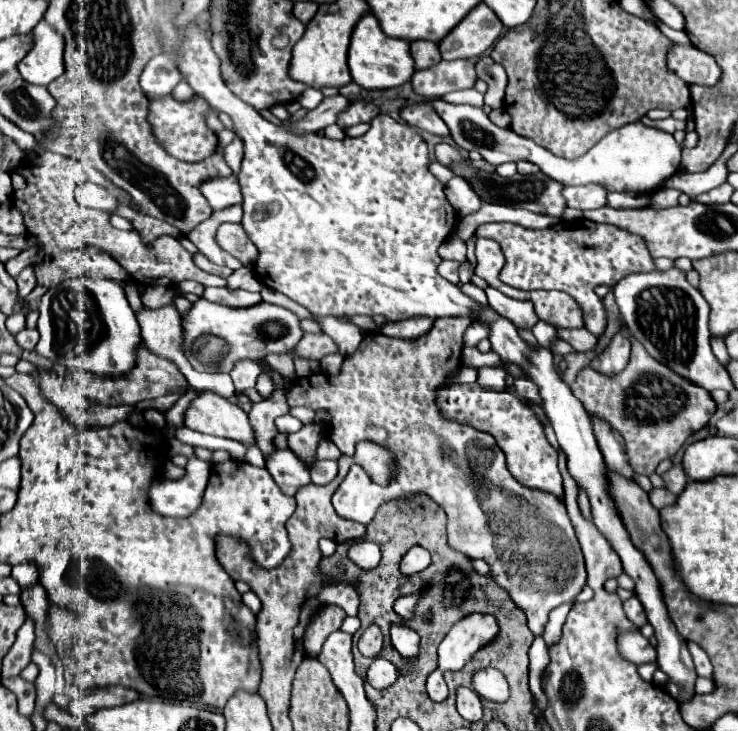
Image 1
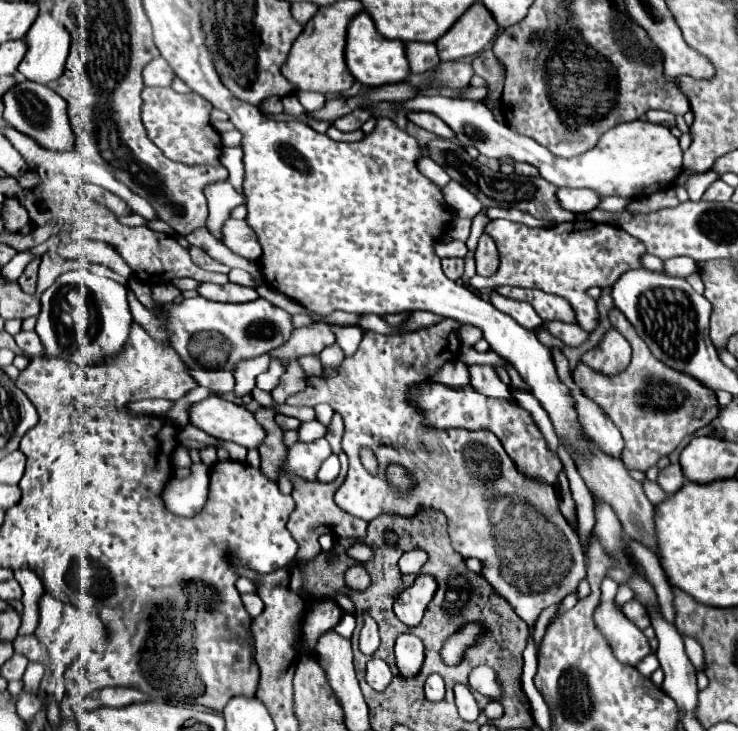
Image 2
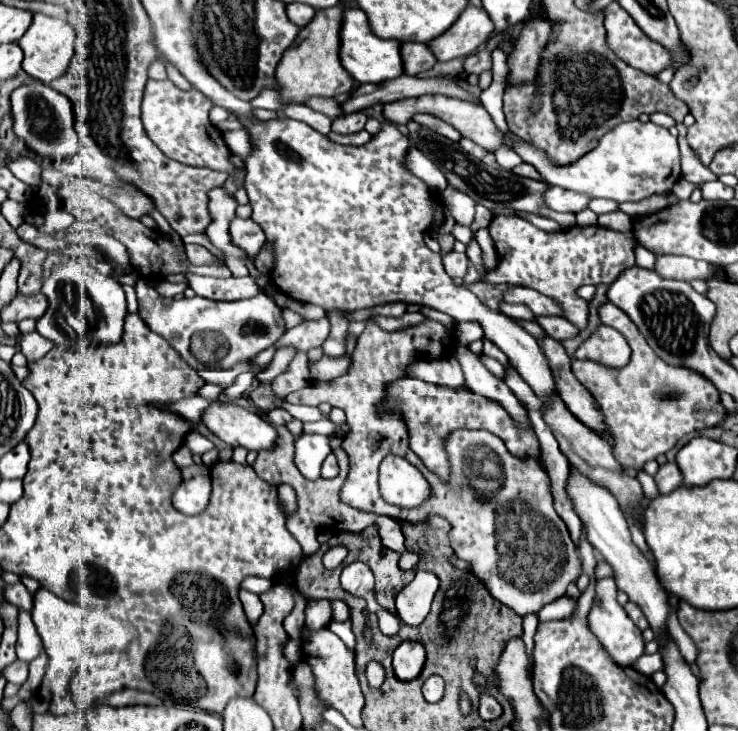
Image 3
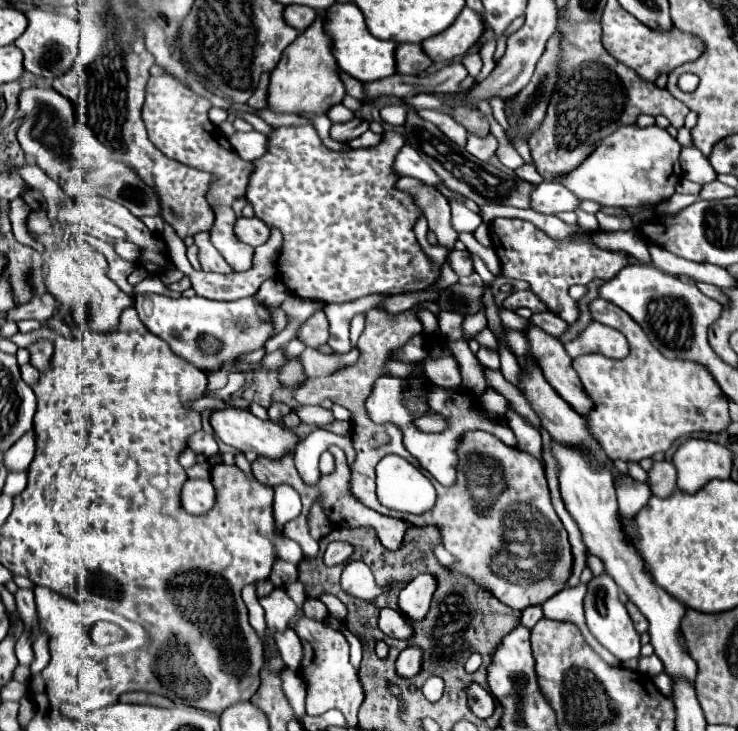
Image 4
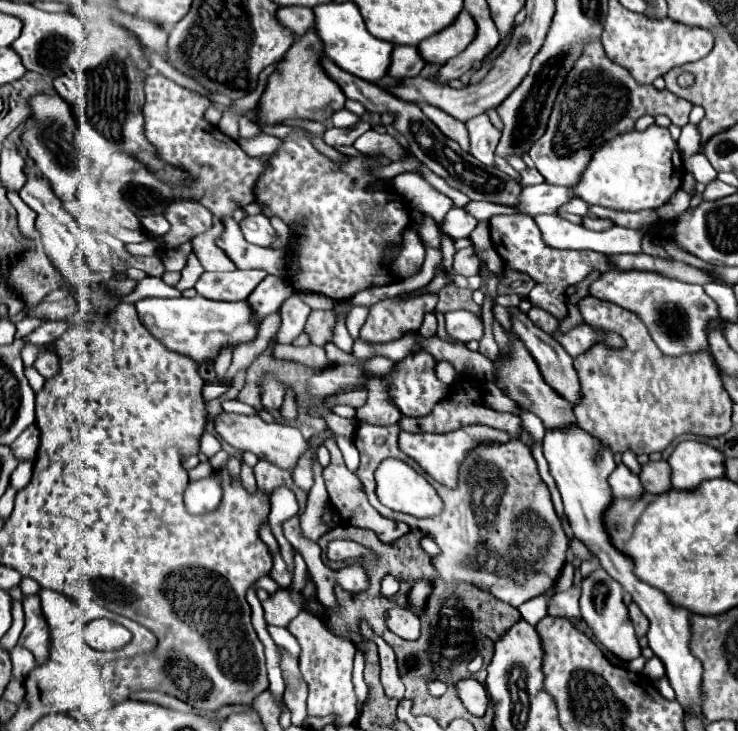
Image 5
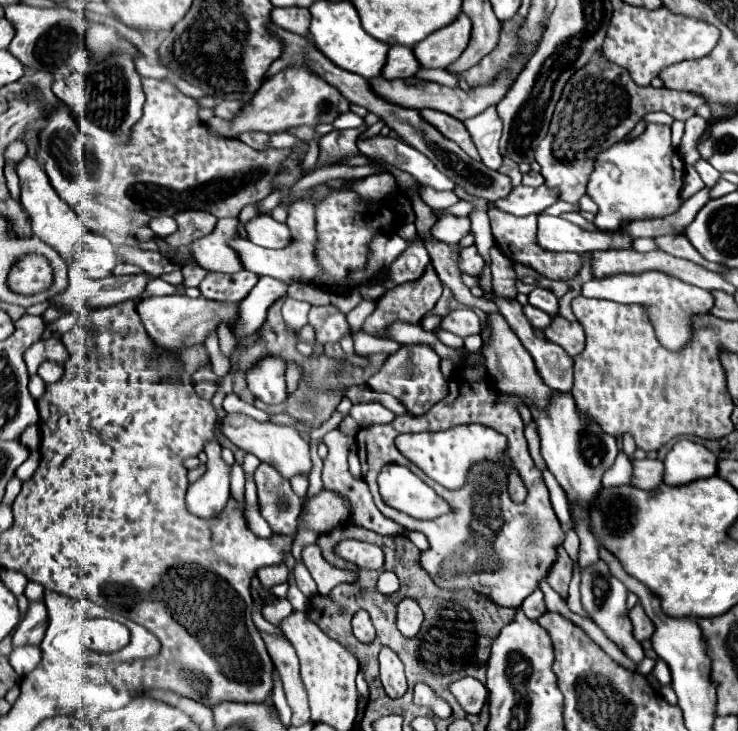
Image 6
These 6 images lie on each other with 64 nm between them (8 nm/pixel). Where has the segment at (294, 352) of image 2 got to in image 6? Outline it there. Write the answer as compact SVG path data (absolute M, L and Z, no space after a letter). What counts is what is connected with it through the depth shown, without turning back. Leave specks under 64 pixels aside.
M314 306L308 314L308 322L316 332L318 344L338 342L346 332L350 332L346 316L336 306Z

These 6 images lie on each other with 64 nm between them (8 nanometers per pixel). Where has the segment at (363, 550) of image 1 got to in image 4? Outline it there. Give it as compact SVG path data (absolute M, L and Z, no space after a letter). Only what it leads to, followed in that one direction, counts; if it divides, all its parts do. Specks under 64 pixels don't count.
M348 562L342 572L342 588L360 598L360 600L372 600L380 594L380 588L374 582L372 570L364 562Z

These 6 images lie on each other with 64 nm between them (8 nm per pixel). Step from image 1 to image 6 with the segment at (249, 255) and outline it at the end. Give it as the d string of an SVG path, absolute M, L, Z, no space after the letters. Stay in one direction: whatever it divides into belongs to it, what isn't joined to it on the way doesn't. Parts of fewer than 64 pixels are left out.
M256 216L244 224L248 240L264 248L286 248L290 244L290 230L270 216Z

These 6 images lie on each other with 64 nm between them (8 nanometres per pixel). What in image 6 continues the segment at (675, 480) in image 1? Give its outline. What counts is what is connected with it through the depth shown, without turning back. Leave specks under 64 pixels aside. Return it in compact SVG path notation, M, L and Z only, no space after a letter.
M634 460L634 474L632 474L632 484L636 488L644 490L654 490L664 482L664 464L660 460Z

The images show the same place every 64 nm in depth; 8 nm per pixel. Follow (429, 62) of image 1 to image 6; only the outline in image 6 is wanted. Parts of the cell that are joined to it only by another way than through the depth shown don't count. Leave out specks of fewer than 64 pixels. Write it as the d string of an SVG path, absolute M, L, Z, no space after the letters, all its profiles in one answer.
M392 46L388 52L388 64L384 66L382 76L386 80L394 80L394 78L412 78L416 76L416 72L420 70L420 64L416 68L416 56L412 52L412 48L404 48L404 46Z

